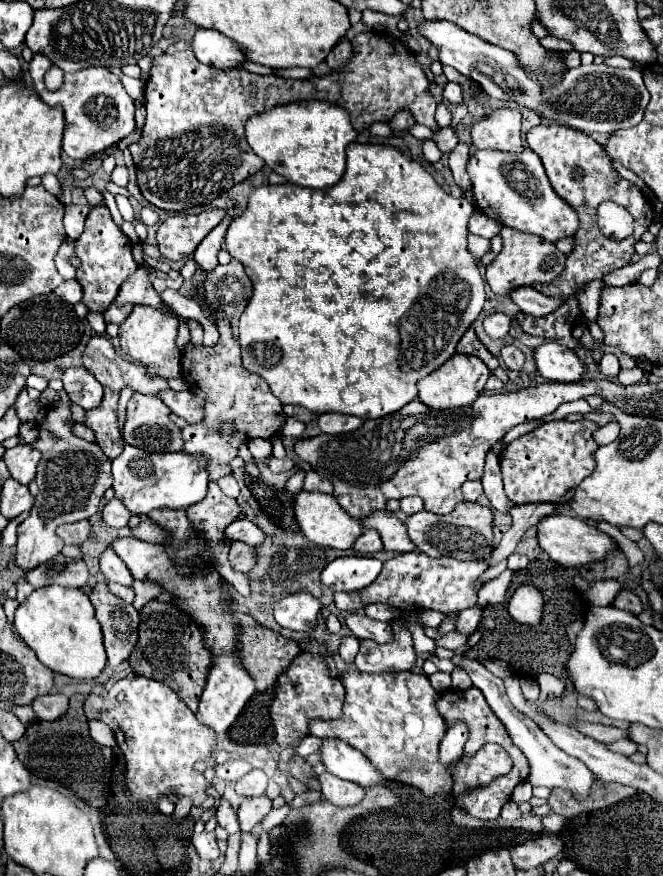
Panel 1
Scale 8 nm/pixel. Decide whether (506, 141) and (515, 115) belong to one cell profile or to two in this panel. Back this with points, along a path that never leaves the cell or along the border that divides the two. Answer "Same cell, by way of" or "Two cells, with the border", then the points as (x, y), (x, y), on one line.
Same cell, by way of (504, 139)

